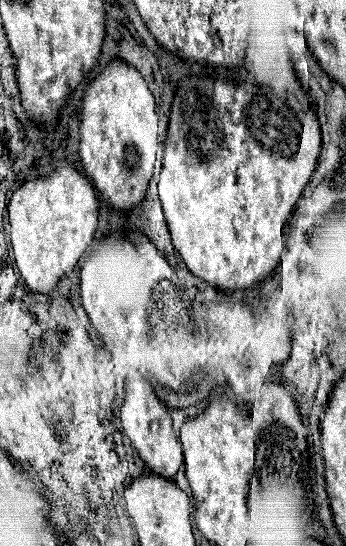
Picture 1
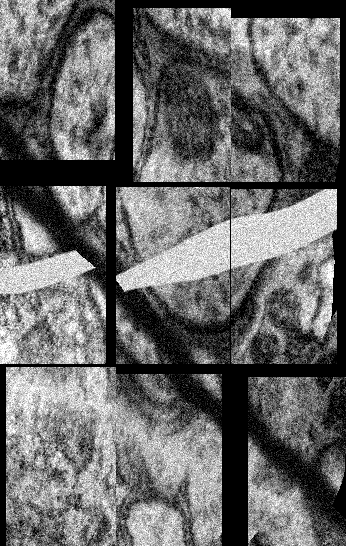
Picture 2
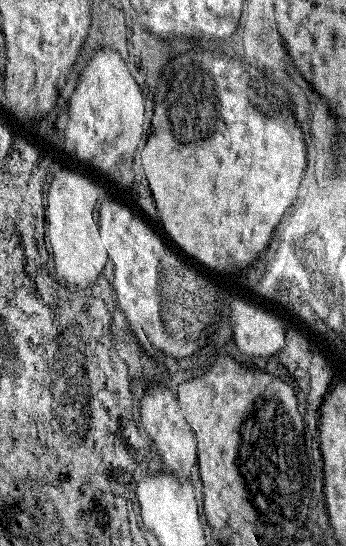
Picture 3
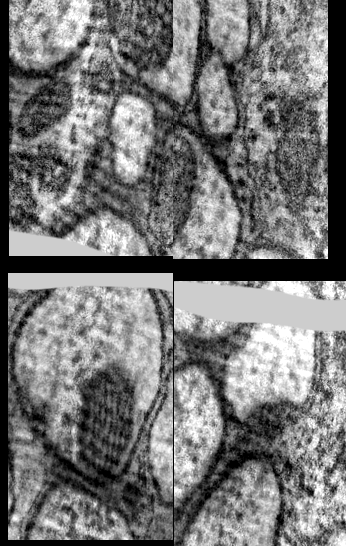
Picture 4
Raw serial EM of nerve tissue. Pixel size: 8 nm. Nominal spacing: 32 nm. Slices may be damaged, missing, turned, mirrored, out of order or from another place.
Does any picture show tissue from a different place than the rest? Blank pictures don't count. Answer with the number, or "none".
none

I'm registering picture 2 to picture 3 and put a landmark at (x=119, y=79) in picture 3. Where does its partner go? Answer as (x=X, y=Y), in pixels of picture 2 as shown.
(x=107, y=42)

